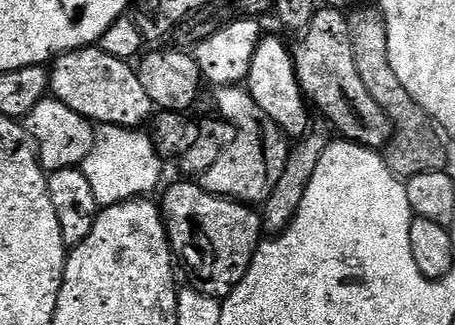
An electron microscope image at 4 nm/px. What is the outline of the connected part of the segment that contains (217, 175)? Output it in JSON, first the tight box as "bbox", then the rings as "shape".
{"bbox":[201,85,289,204],"shape":[[[242,85],[220,86],[214,91],[215,106],[232,122],[239,126],[231,143],[224,145],[219,152],[217,164],[209,168],[201,176],[201,184],[209,192],[222,198],[234,198],[237,202],[262,204],[273,192],[277,180],[281,180],[281,172],[285,169],[285,160],[289,149],[289,139],[261,108],[257,108],[257,100]]]}

